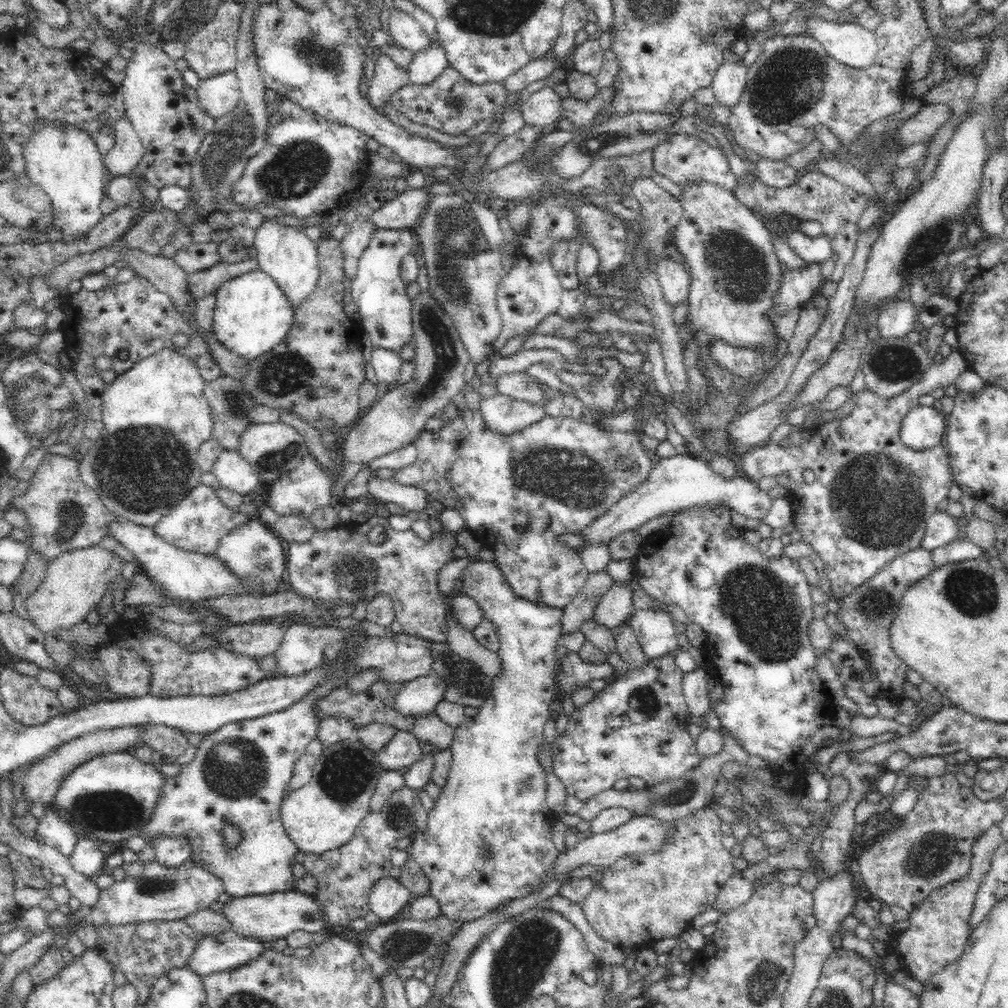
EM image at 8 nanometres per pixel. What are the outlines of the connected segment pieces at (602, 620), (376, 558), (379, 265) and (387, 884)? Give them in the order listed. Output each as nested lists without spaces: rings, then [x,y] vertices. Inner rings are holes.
[[[614,582],[596,604],[592,619],[598,625],[613,629],[624,622],[630,612],[632,612],[632,591],[630,591],[630,587],[624,583]]]
[[[374,515],[362,524],[349,522],[330,529],[317,529],[308,542],[289,543],[285,551],[285,577],[291,589],[307,598],[318,599],[325,608],[332,608],[340,600],[351,604],[355,604],[360,597],[372,600],[376,594],[384,592],[393,600],[395,620],[401,624],[404,634],[441,643],[447,640],[448,625],[444,601],[438,588],[438,573],[446,562],[455,558],[456,546],[457,532],[442,528],[440,532],[432,532],[431,538],[422,539],[412,529],[396,531],[390,527],[387,518]],[[374,526],[382,526],[384,529],[384,542],[376,545],[366,539],[366,533]]]
[[[377,229],[360,256],[358,272],[350,286],[361,322],[358,328],[370,339],[372,347],[398,353],[400,346],[408,344],[413,336],[412,301],[406,293],[407,285],[401,278],[401,264],[408,254],[415,252],[417,246],[414,230]]]
[[[382,877],[370,890],[369,905],[372,912],[378,916],[380,923],[390,922],[408,904],[410,893],[398,878]]]

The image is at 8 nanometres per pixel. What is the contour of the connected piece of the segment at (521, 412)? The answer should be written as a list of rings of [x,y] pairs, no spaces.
[[[500,393],[482,399],[479,411],[486,427],[502,436],[516,434],[545,415],[542,405],[532,405]]]

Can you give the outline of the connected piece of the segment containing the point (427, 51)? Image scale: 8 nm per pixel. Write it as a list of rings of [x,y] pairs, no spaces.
[[[434,34],[429,46],[414,54],[407,66],[410,83],[428,85],[448,66],[446,51],[439,40],[438,35]]]

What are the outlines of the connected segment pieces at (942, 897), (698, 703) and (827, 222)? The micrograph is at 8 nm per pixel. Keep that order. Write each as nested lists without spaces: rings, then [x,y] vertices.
[[[992,826],[972,848],[970,872],[960,880],[949,882],[933,890],[931,900],[926,900],[918,910],[911,914],[909,927],[902,932],[888,934],[886,952],[895,956],[900,970],[903,970],[914,980],[926,984],[934,975],[937,975],[958,960],[964,952],[970,936],[966,920],[970,918],[974,899],[981,882],[991,867],[992,856],[1003,842],[1000,827]]]
[[[697,666],[692,672],[682,672],[682,692],[690,713],[695,717],[706,716],[710,710],[706,672]]]
[[[751,165],[749,167],[749,178],[737,180],[735,197],[762,219],[794,220],[798,224],[805,220],[817,220],[822,225],[822,234],[832,243],[832,256],[836,260],[836,268],[828,280],[840,284],[845,268],[856,252],[859,234],[856,223],[860,220],[864,208],[870,204],[868,197],[858,195],[854,189],[811,169],[802,172],[797,181],[789,187],[776,189],[757,179],[754,168]]]

